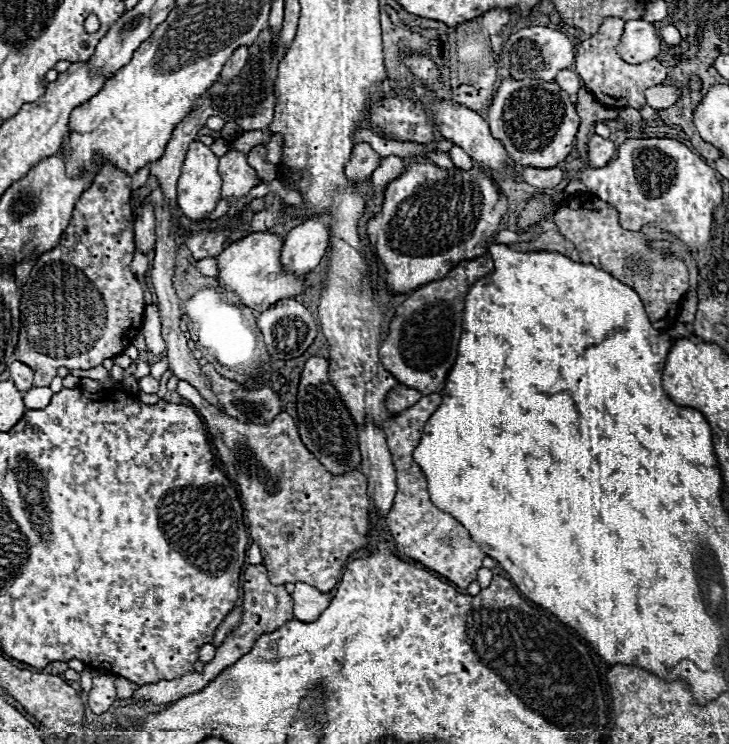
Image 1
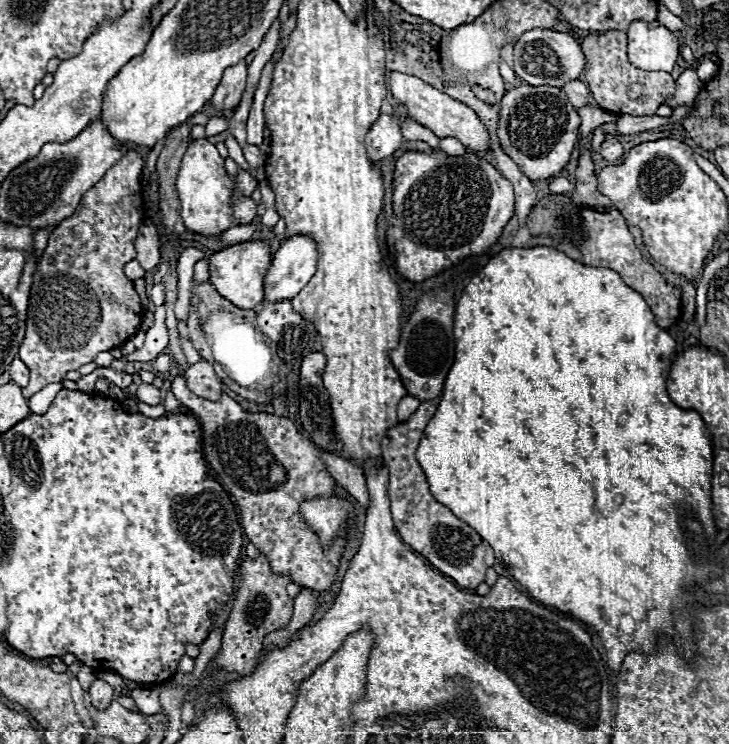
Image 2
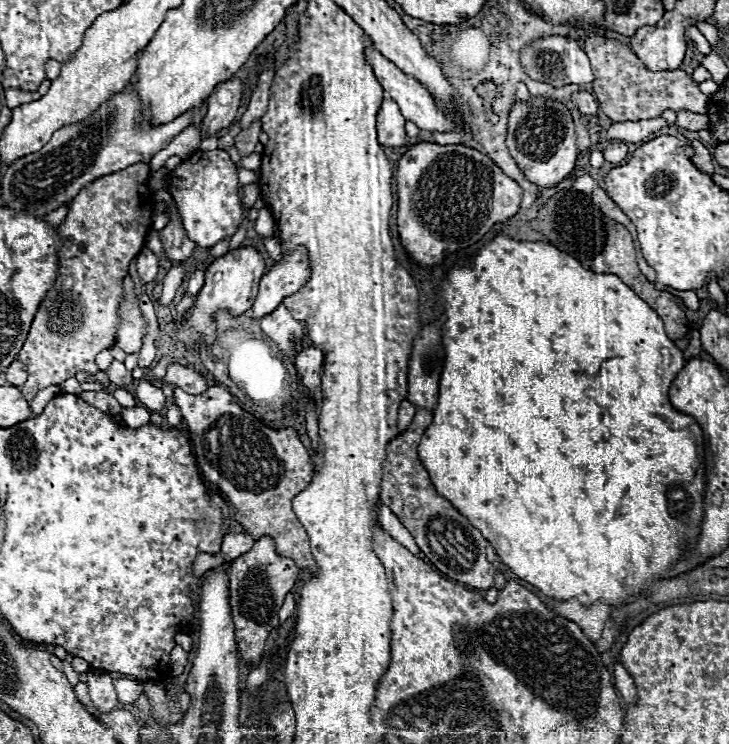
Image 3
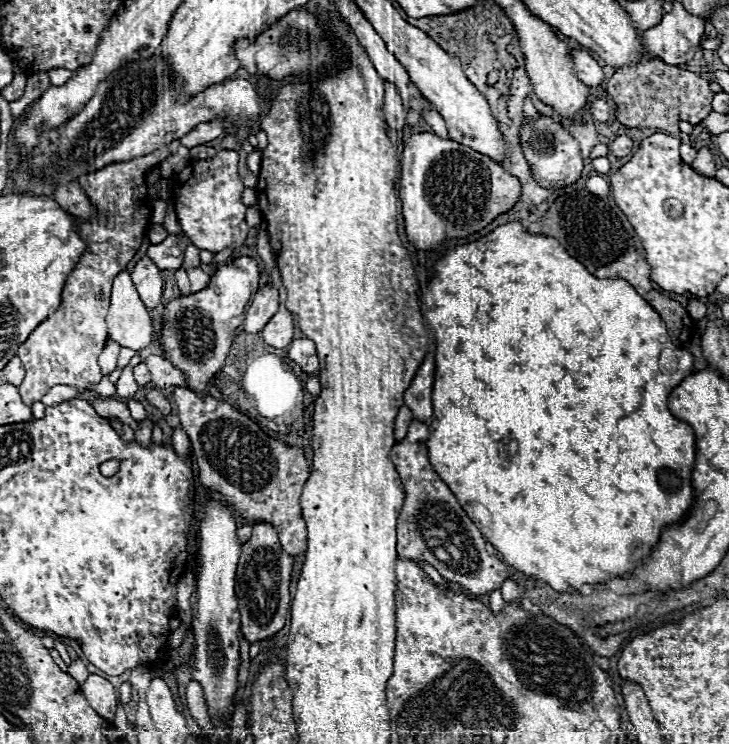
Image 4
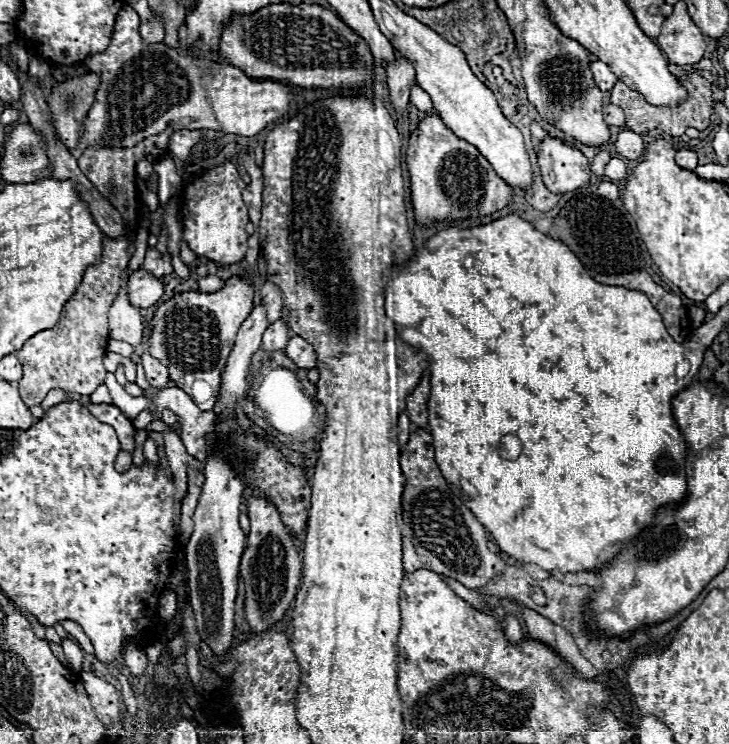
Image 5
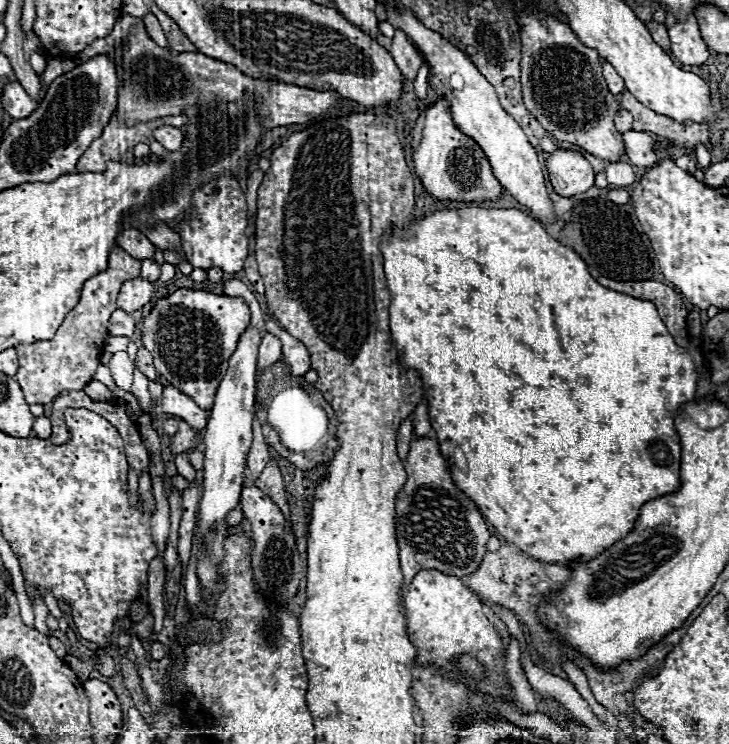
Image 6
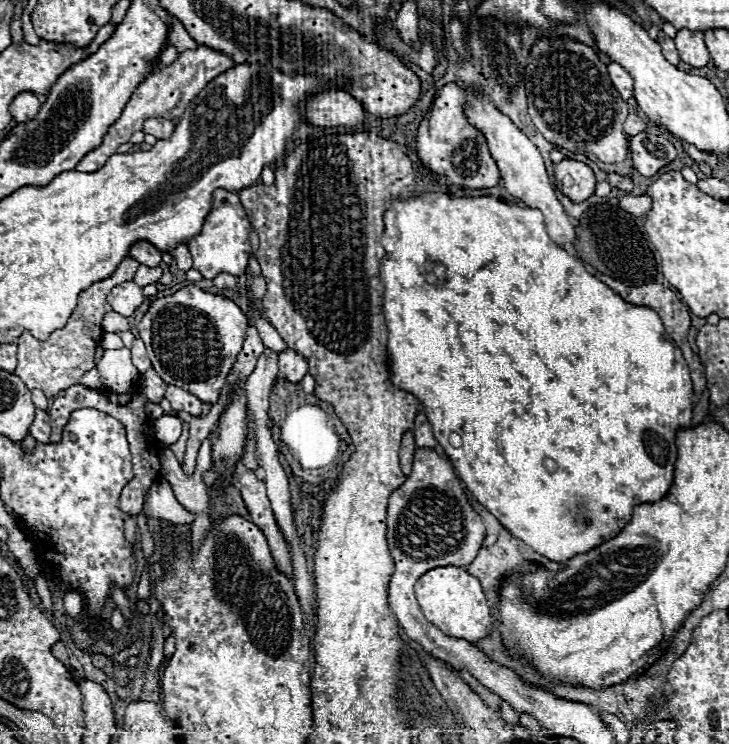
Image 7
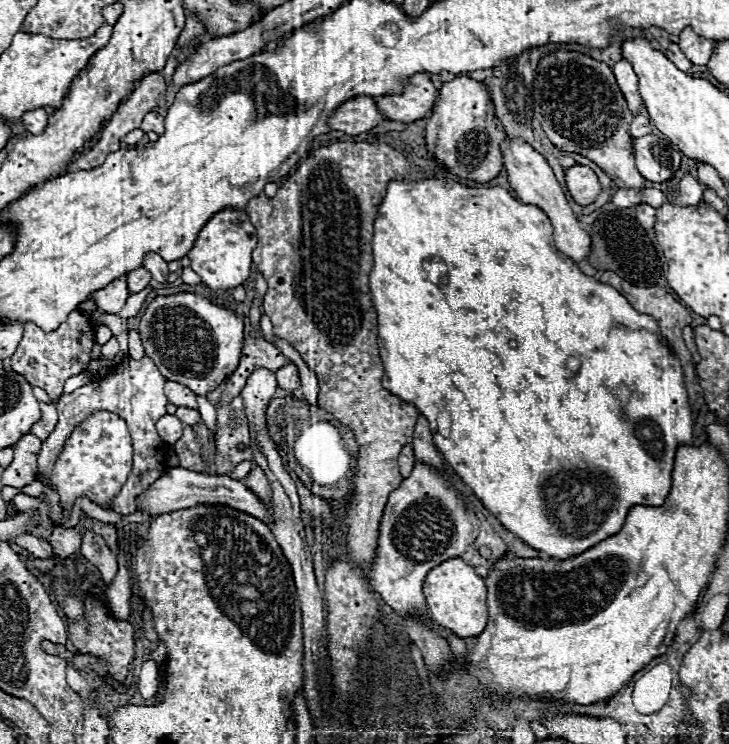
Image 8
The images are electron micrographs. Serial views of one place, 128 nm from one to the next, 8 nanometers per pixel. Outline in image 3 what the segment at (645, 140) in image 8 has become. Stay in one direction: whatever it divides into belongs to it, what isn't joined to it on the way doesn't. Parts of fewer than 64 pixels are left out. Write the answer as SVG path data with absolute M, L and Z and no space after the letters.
M610 142L602 152L604 152L604 158L606 158L608 162L620 162L620 160L626 158L628 148L626 148L624 142Z

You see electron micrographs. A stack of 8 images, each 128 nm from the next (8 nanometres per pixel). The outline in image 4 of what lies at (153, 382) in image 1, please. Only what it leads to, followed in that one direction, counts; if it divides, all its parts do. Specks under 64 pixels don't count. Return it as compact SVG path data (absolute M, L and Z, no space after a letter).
M146 388L146 402L148 402L152 408L156 408L158 412L162 412L162 414L170 414L170 404L168 404L166 396L164 396L160 390L156 390L156 388Z

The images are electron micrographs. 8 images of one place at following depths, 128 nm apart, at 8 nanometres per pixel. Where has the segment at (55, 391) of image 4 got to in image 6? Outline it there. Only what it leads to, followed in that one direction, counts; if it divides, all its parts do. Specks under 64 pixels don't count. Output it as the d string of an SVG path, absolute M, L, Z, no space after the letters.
M44 414L44 416L38 416L34 420L34 432L42 438L48 438L50 436L50 430L52 430L52 424L50 424L50 418Z

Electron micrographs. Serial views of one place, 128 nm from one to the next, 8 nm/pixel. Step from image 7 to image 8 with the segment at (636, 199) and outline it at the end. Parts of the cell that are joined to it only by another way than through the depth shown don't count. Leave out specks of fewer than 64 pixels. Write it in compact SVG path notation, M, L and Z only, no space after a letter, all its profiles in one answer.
M638 204L636 206L636 220L644 226L644 228L652 228L654 226L654 218L656 218L656 210L650 204Z

